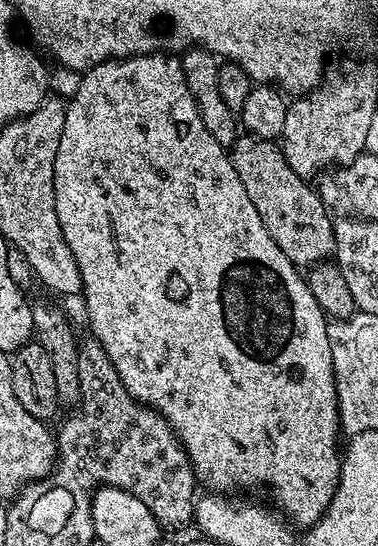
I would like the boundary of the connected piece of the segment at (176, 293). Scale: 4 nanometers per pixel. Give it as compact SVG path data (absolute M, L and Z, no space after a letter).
M164 54L132 55L128 59L107 59L105 63L94 65L89 71L83 72L79 76L80 84L78 82L75 84L64 108L64 128L62 137L58 141L58 153L54 157L54 209L58 213L58 225L62 225L62 237L66 237L66 245L70 245L70 253L74 253L74 261L78 261L78 269L84 286L82 300L84 299L84 307L88 310L88 323L92 326L90 335L91 338L100 342L106 357L110 357L110 361L114 365L122 385L126 385L130 397L134 397L139 403L144 403L147 407L152 408L172 426L172 432L175 433L176 438L184 447L185 453L188 454L192 472L196 475L196 482L201 488L208 487L204 489L212 493L236 493L239 492L236 491L239 487L265 487L272 494L273 501L271 500L271 502L283 512L287 522L297 528L300 526L300 529L307 529L326 513L340 480L342 447L341 444L340 447L336 444L336 435L341 434L340 414L336 400L334 369L330 357L329 322L326 320L324 311L318 305L318 301L314 301L314 293L310 293L305 276L301 274L295 263L289 261L286 253L282 253L282 249L278 249L274 237L270 237L270 233L266 233L266 225L262 225L262 217L258 217L258 209L254 209L250 197L246 197L246 188L242 186L242 181L238 181L238 173L234 173L234 165L229 152L222 145L218 145L218 141L214 141L214 137L210 137L210 129L206 129L206 125L202 125L202 117L198 113L194 97L190 93L190 89L186 89L179 58L175 54L173 56Z

